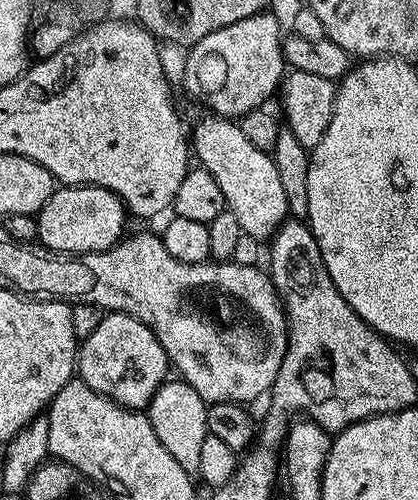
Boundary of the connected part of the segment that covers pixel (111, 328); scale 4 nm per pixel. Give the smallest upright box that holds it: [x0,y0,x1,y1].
[77,312,169,411]

